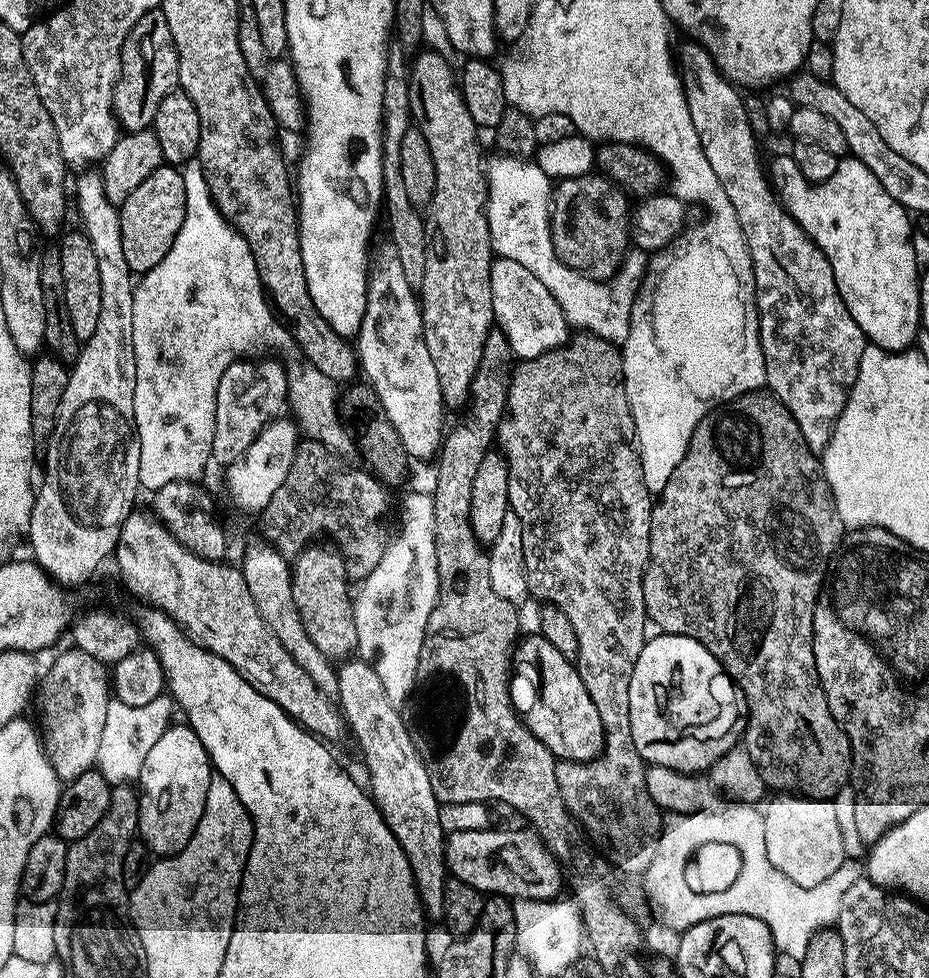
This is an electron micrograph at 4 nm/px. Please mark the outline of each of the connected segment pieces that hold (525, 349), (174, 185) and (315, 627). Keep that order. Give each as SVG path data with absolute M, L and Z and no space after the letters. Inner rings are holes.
M497 255L490 266L490 298L495 327L508 340L508 350L517 361L533 360L555 348L561 348L570 339L570 325L559 302L514 258Z
M161 166L135 181L131 190L130 198L118 208L122 254L126 254L130 271L143 274L154 270L154 266L170 254L170 246L174 246L174 238L178 238L178 230L182 230L186 218L186 182L179 167Z
M313 542L297 554L291 569L294 602L300 611L302 626L306 626L306 634L314 642L314 646L318 646L318 650L322 650L322 654L333 662L340 662L351 657L357 651L358 633L355 629L354 610L352 609L354 596L352 592L348 593L350 580L346 575L344 557L335 547L329 546L327 543Z

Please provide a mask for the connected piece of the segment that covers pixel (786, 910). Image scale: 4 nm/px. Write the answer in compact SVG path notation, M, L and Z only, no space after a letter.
M846 858L842 862L842 866L838 866L838 870L834 870L834 874L830 874L830 878L826 878L826 882L818 882L818 886L810 886L803 888L794 882L790 882L790 878L786 878L786 874L782 874L778 870L774 870L774 866L768 868L768 912L766 918L761 921L768 927L772 935L772 942L776 945L777 953L785 952L799 960L806 954L806 946L810 946L810 938L814 938L816 932L820 932L826 927L835 925L838 914L842 910L842 898L846 898L846 890L850 890L850 886L854 886L854 882L862 879L862 864L852 858Z

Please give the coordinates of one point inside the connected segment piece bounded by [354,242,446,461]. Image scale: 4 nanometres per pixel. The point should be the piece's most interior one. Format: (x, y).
(391, 348)

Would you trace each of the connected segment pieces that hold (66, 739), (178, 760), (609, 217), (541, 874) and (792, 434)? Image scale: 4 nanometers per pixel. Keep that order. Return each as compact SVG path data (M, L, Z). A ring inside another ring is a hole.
M72 646L69 649L57 656L46 674L41 675L34 690L34 706L36 704L39 710L38 726L44 755L62 782L72 781L95 767L108 704L112 699L110 672L107 665L94 658L92 654L82 651L81 648Z
M173 723L150 749L138 779L140 798L139 839L157 857L174 856L188 845L204 813L210 782L214 779L212 760L206 746L187 723Z
M589 174L559 181L552 193L550 215L554 250L567 268L573 268L581 276L589 276L592 280L608 280L619 272L630 248L630 228L622 228L630 226L630 204L622 204L620 196L614 196L619 188L603 174Z
M530 828L525 830L456 831L447 835L444 860L449 875L481 894L499 895L511 900L532 899L552 900L564 886L564 874L560 863L547 849L538 833Z
M767 390L747 392L737 400L732 400L710 412L694 430L690 442L686 446L686 454L678 466L674 466L674 474L666 482L666 486L655 497L650 518L650 554L648 565L644 567L642 594L644 595L644 611L647 619L657 624L661 633L669 636L685 636L694 638L728 672L728 677L735 682L739 695L748 703L748 716L744 720L742 747L749 752L761 775L765 789L775 790L780 794L799 794L809 800L832 800L845 791L852 771L852 747L848 735L838 726L834 714L830 714L830 706L826 702L826 694L820 685L814 662L812 649L812 631L814 630L814 606L824 584L828 565L846 535L842 518L832 500L832 491L828 489L828 480L823 474L821 461L817 453L806 446L806 438L802 438L802 430L798 430L798 422L786 410L779 398Z

